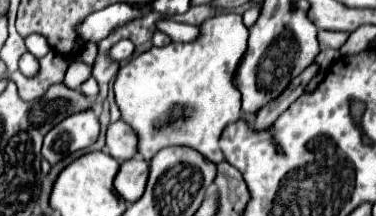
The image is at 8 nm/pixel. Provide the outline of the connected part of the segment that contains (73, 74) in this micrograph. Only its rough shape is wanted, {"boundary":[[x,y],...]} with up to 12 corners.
{"boundary":[[74,61],[68,67],[64,83],[68,89],[78,89],[90,77],[90,65]]}

